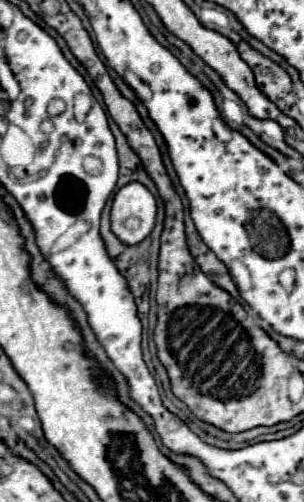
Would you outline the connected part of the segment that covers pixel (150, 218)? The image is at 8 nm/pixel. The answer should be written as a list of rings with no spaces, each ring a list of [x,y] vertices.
[[[129,182],[113,198],[111,230],[121,242],[137,244],[153,230],[155,214],[155,196],[141,182]]]

